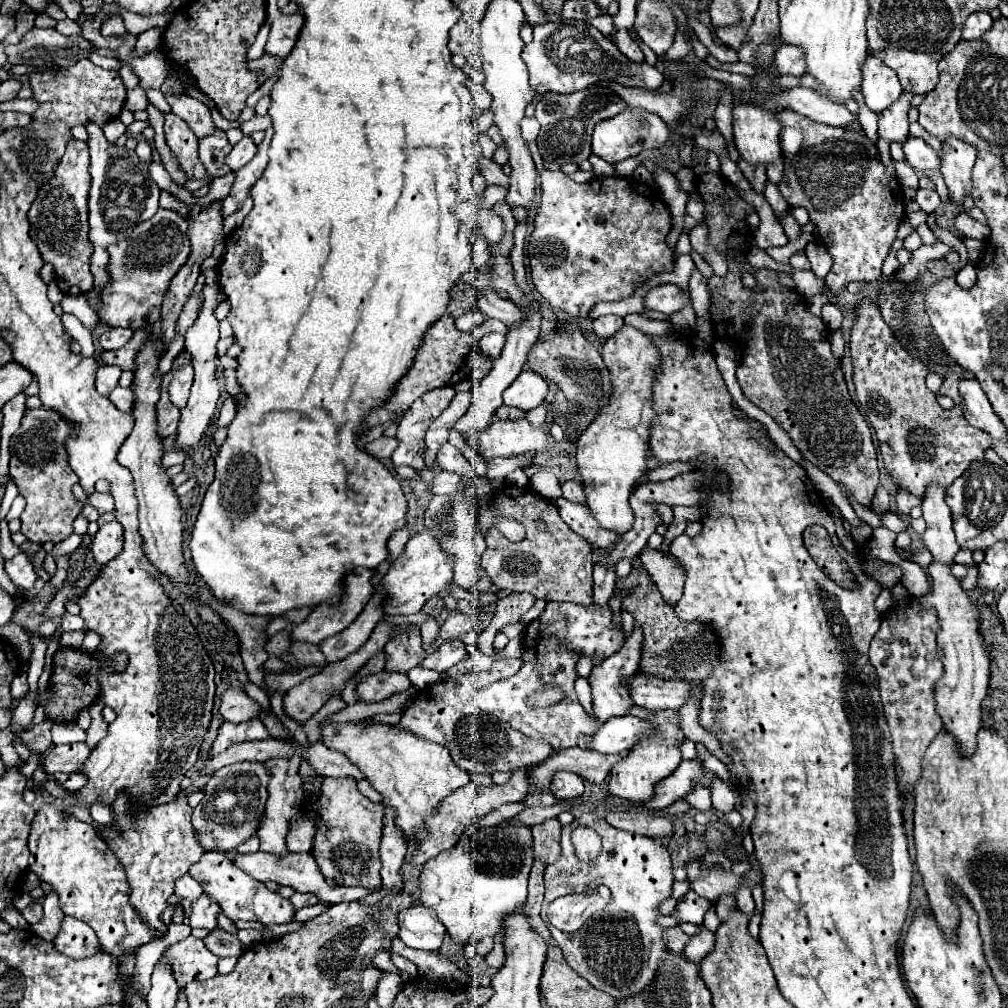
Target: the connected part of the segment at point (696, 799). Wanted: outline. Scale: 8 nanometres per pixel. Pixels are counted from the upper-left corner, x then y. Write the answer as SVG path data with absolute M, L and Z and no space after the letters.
M696 786L694 790L684 796L684 799L691 807L700 811L705 811L711 807L710 791L707 787Z

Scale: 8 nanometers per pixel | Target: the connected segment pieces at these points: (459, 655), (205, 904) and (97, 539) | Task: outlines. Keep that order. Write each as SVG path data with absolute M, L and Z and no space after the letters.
M456 639L456 641L446 641L446 643L440 645L438 653L428 655L428 657L422 661L422 667L434 669L434 671L438 671L438 673L444 673L444 671L448 671L450 667L458 665L466 655L468 655L468 651L466 651L466 647L464 647L462 641L458 641L458 639Z
M200 895L200 899L196 899L192 903L192 911L190 911L190 927L204 927L214 931L218 927L216 923L216 915L220 913L220 905L210 897L210 895Z
M110 521L110 523L102 525L98 529L98 533L94 535L94 541L90 543L90 551L94 555L94 561L100 565L106 565L108 561L112 561L120 553L122 543L124 543L124 537L122 537L120 523Z

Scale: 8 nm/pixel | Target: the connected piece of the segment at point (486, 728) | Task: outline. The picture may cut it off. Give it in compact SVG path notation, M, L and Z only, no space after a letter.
M500 659L488 673L466 673L458 677L456 683L436 683L416 695L414 703L404 709L398 725L408 729L410 733L416 733L418 737L448 747L454 763L466 773L478 771L490 775L494 771L516 771L528 765L536 765L552 753L550 745L544 745L542 741L532 741L522 733L516 733L516 729L508 727L508 723L504 721L484 721L484 713L470 703L480 689L518 673L520 667L520 659Z

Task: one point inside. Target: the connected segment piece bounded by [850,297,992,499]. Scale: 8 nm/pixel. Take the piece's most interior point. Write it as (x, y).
(928, 444)

